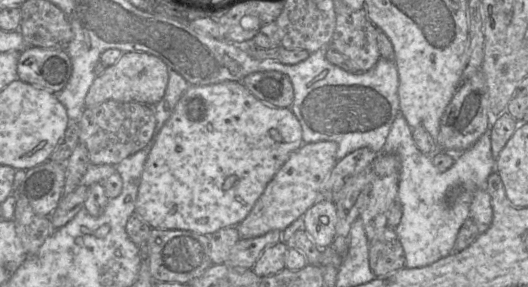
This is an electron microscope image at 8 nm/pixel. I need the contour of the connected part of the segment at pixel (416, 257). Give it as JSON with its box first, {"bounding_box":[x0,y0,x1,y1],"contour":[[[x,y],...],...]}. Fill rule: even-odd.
{"bounding_box":[381,111,496,268],"contour":[[[399,111],[381,152],[394,154],[400,161],[397,201],[402,207],[402,218],[395,228],[395,232],[404,251],[405,268],[425,267],[454,252],[459,229],[470,217],[470,205],[475,192],[479,189],[486,189],[487,178],[495,171],[496,159],[491,152],[490,133],[491,129],[488,127],[488,130],[471,148],[456,155],[456,160],[451,168],[441,172],[433,165],[431,157],[423,154],[417,148],[413,141],[412,128]],[[451,192],[455,194],[455,201],[452,205],[447,202]]]}

